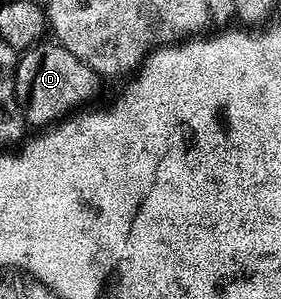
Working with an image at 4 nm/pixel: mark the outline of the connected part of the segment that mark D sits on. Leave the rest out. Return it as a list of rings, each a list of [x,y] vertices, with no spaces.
[[[42,41],[26,50],[17,61],[17,104],[25,112],[25,121],[30,128],[45,129],[66,118],[70,113],[84,108],[97,95],[99,76],[79,57],[75,57],[67,48],[56,41]]]

